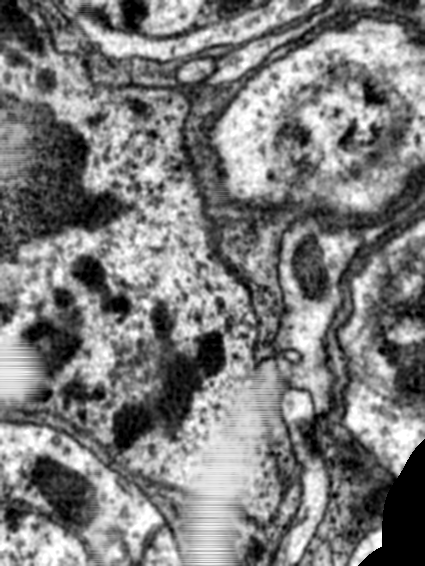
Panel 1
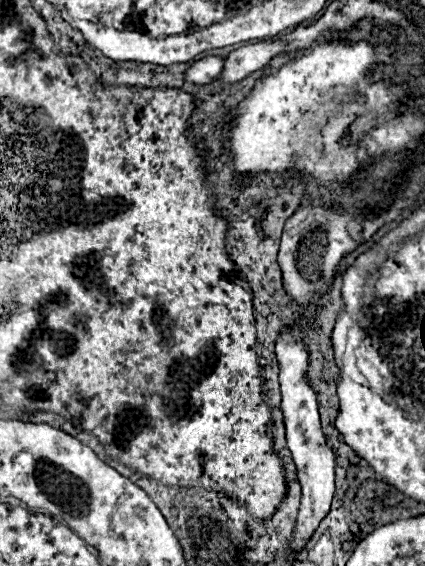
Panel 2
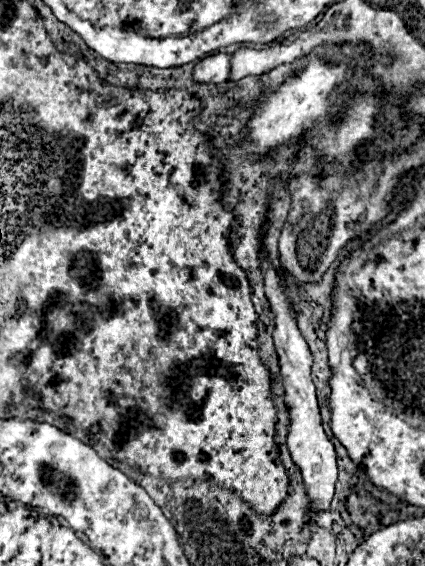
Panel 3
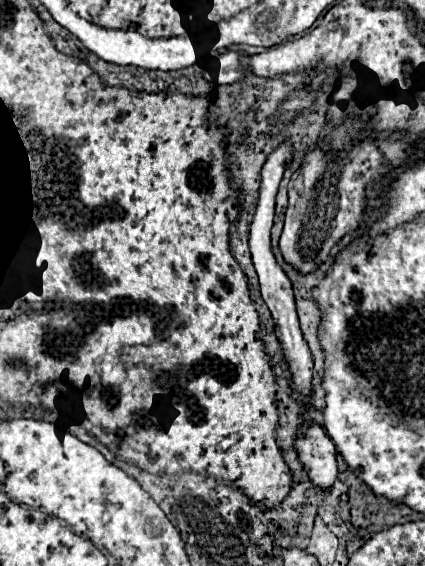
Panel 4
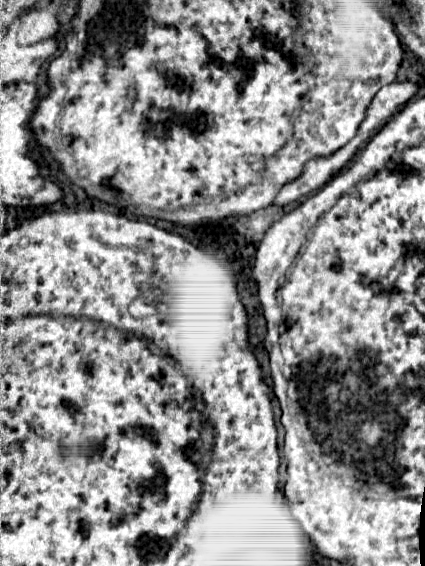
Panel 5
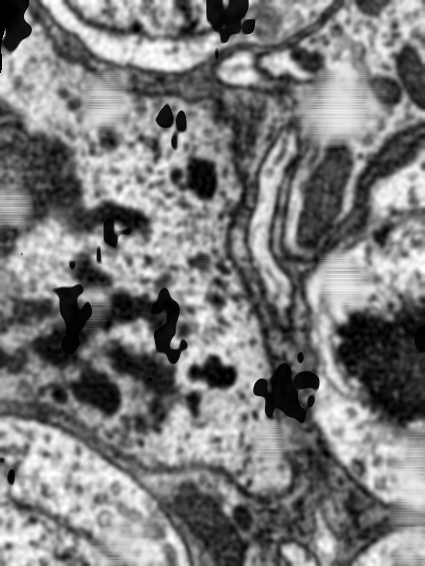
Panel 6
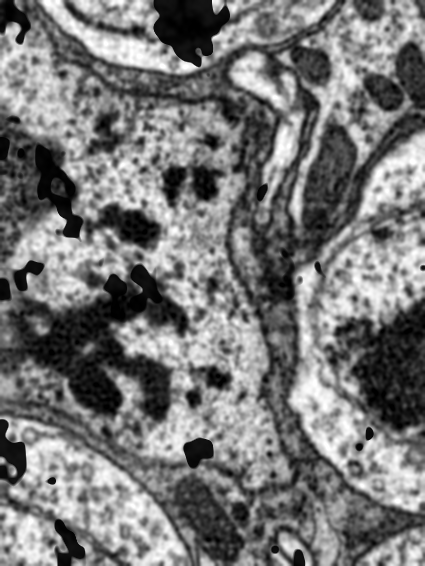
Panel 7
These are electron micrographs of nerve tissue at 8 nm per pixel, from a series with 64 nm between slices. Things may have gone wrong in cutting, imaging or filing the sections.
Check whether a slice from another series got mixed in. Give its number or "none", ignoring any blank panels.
5

